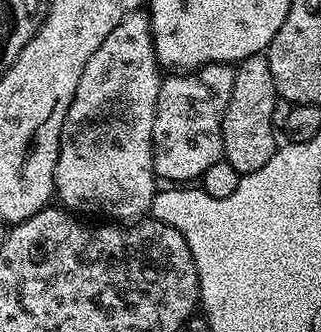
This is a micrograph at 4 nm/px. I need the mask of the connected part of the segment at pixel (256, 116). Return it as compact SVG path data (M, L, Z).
M265 54L253 55L237 64L232 97L222 122L222 154L241 176L260 170L275 155L276 128L272 123L272 107L277 99L272 69L268 69Z

